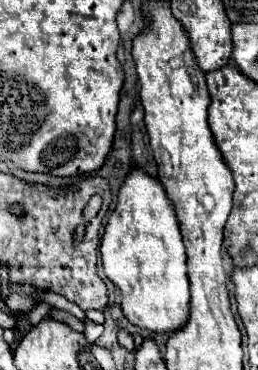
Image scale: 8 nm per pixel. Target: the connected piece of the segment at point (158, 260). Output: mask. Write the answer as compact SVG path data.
M132 168L120 186L118 206L110 214L100 244L106 276L122 290L124 316L150 332L170 332L188 318L186 254L176 220L176 208L158 178Z

